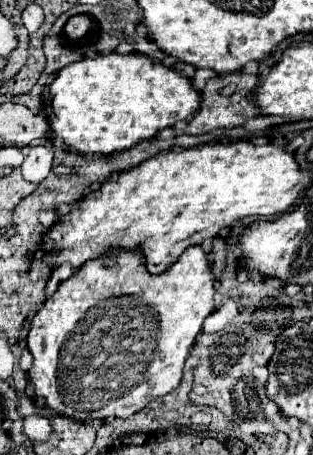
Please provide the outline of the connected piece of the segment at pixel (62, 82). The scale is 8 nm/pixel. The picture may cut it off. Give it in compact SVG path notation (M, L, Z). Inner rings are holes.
M107 53L97 55L95 59L83 59L73 65L67 65L57 73L55 81L49 85L49 97L51 97L49 125L55 139L59 139L65 149L81 155L87 153L111 155L117 151L127 151L141 141L153 139L161 129L173 127L177 121L193 117L201 107L201 95L193 89L191 81L185 75L141 53L131 55Z

